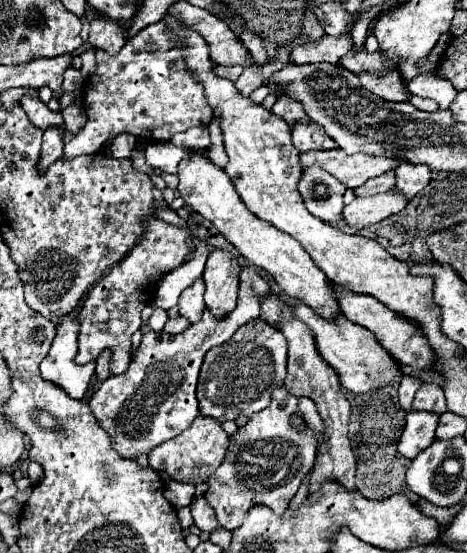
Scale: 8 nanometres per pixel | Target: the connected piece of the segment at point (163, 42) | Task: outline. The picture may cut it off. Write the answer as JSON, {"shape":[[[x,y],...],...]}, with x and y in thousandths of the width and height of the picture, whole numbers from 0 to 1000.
{"shape":[[[338,38],[278,71],[253,99],[206,92],[206,132],[180,150],[176,190],[188,208],[180,233],[137,262],[128,288],[210,277],[248,244],[278,241],[321,255],[364,255],[368,244],[454,219],[437,154],[411,139],[381,85],[364,81],[355,42]]]}

